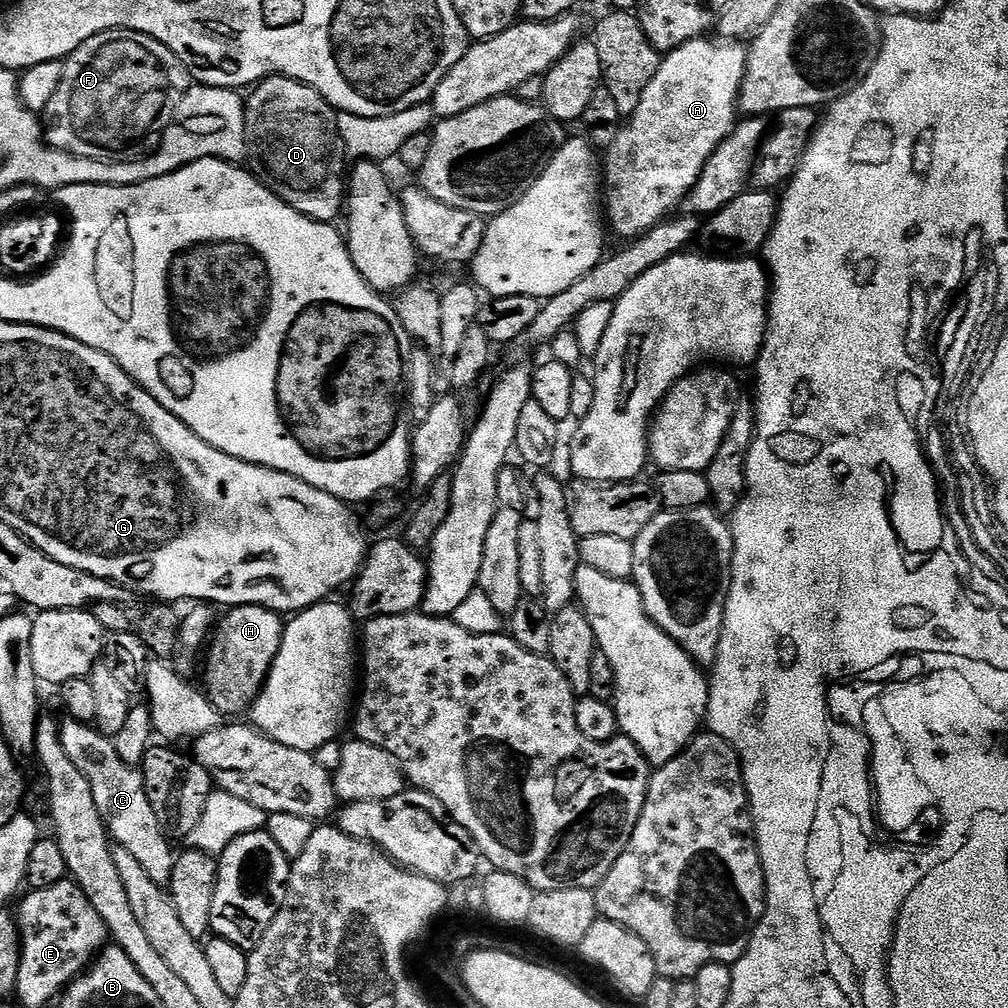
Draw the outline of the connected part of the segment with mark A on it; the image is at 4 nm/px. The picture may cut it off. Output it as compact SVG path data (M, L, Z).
M701 38L686 42L661 59L650 86L638 102L638 110L627 117L620 133L606 150L602 160L602 196L606 201L606 220L620 236L635 238L649 232L661 220L673 215L672 207L687 196L696 179L702 174L710 154L734 131L738 123L740 87L748 54L740 42L721 42L719 39Z

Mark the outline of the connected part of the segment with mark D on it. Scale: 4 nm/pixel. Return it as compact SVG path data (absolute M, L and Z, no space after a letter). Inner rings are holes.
M267 76L248 94L244 106L248 156L256 159L269 190L306 218L323 224L341 219L346 208L346 153L336 109L318 90L289 76Z

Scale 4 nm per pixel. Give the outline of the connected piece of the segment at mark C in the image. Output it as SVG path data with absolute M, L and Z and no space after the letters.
M68 718L60 725L60 737L70 762L74 762L78 770L82 770L86 782L90 782L90 790L94 790L94 803L108 827L109 836L115 843L130 850L130 854L134 854L138 862L142 862L146 874L150 874L154 882L161 886L167 885L172 879L172 868L176 864L176 856L172 852L174 844L164 835L162 826L158 826L154 806L150 806L150 798L146 798L143 771L122 762L122 758L118 758L118 750L114 750L112 740L97 732L95 727Z

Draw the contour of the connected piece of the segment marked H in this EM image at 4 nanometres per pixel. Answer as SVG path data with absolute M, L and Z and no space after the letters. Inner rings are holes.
M252 604L229 609L224 615L212 636L215 642L206 666L204 690L221 717L240 718L243 712L245 715L251 709L264 689L264 683L281 648L286 626L279 613Z

